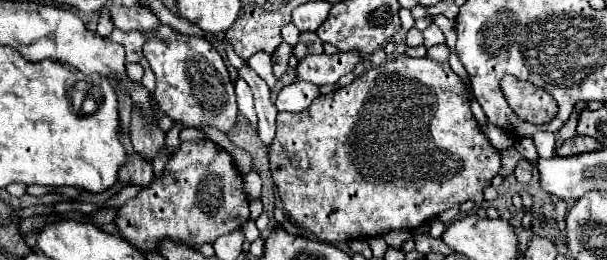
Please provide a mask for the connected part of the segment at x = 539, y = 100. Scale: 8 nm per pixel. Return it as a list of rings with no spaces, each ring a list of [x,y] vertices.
[[[503,76],[501,92],[505,94],[513,112],[531,124],[547,124],[557,116],[555,98],[543,90],[533,86],[531,82],[519,80],[515,76]]]

